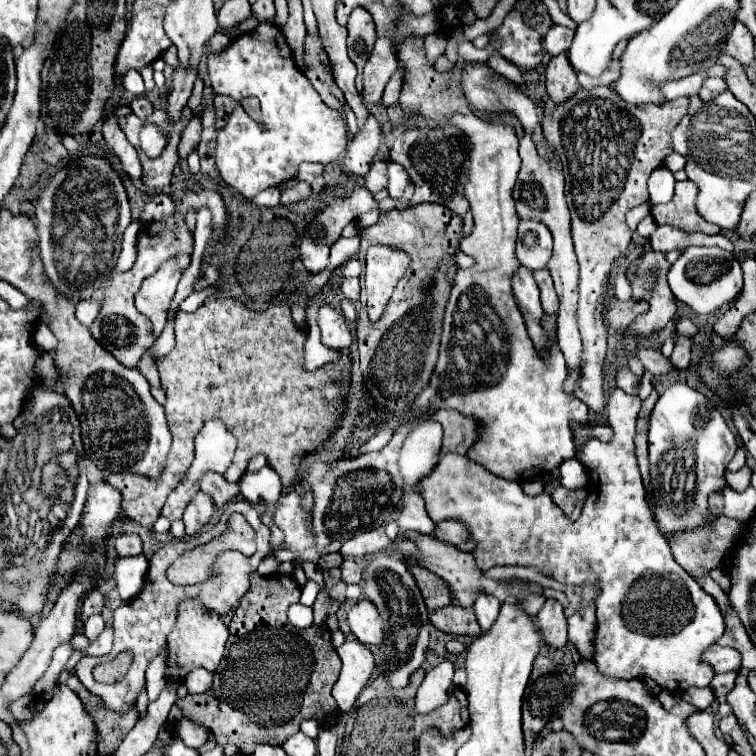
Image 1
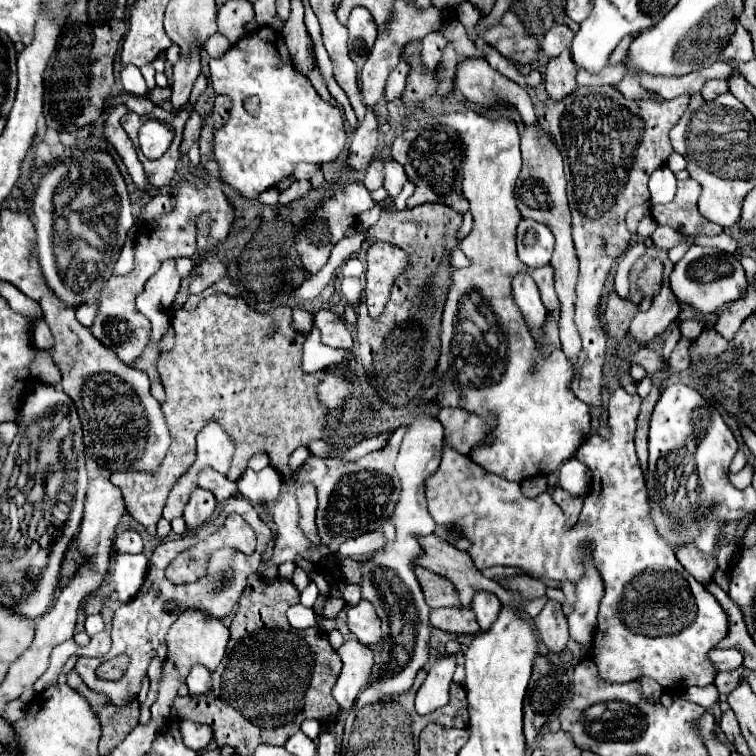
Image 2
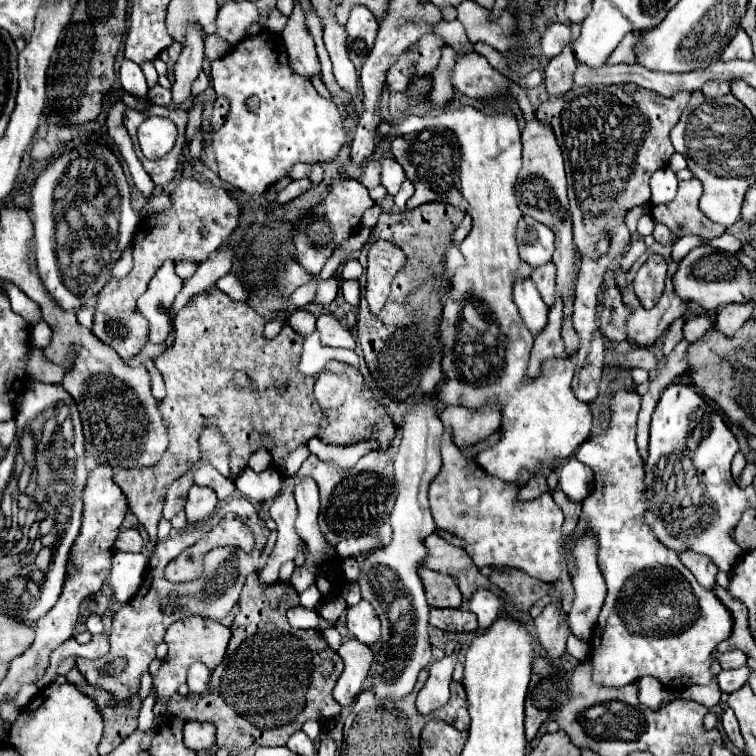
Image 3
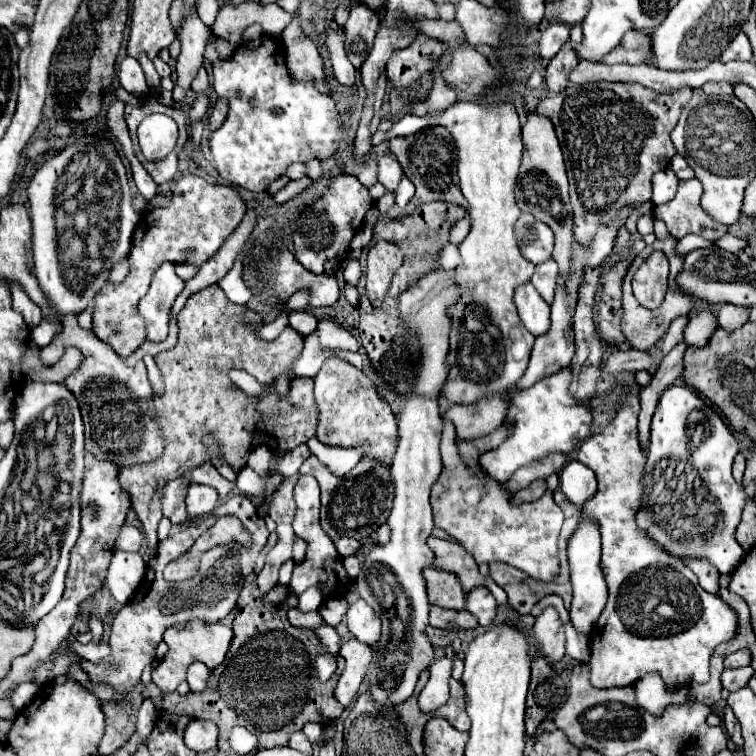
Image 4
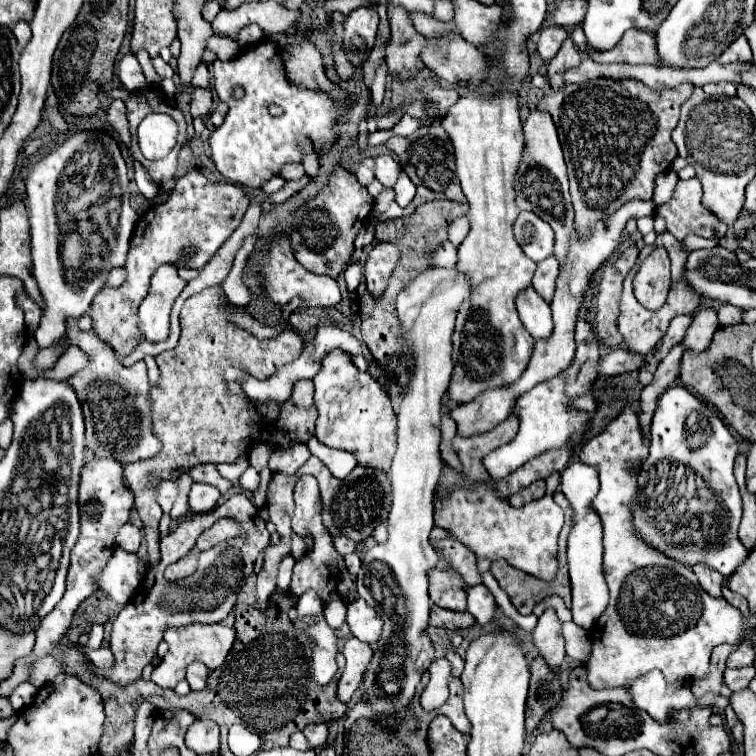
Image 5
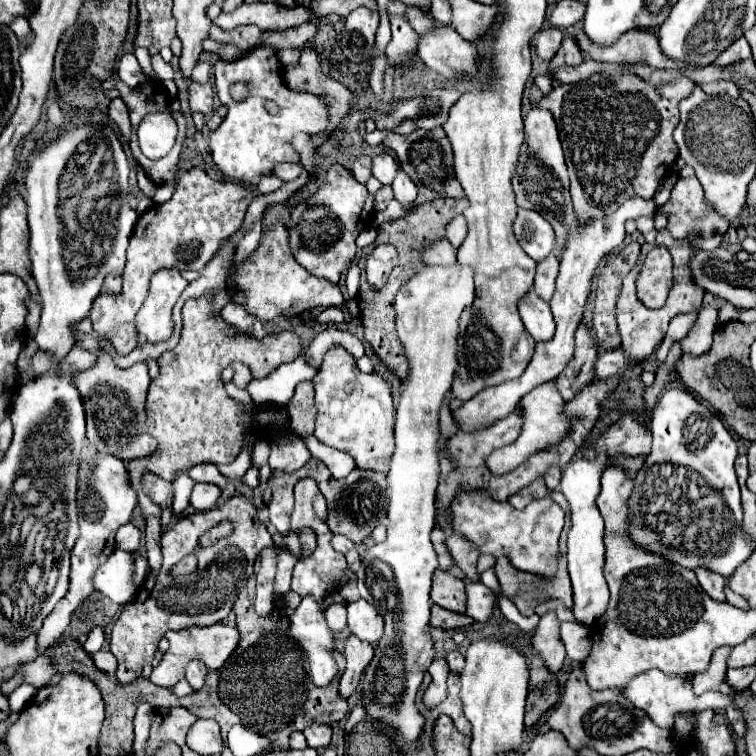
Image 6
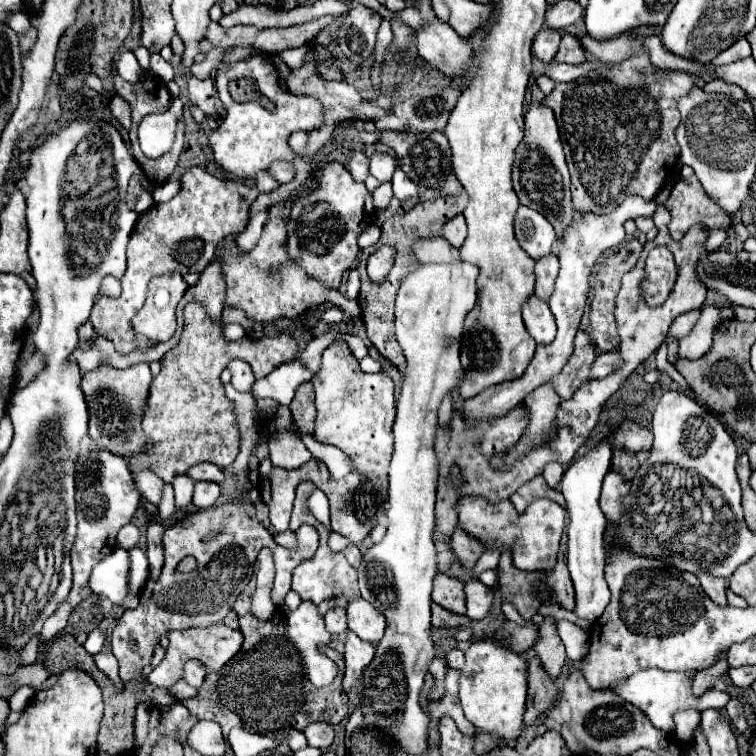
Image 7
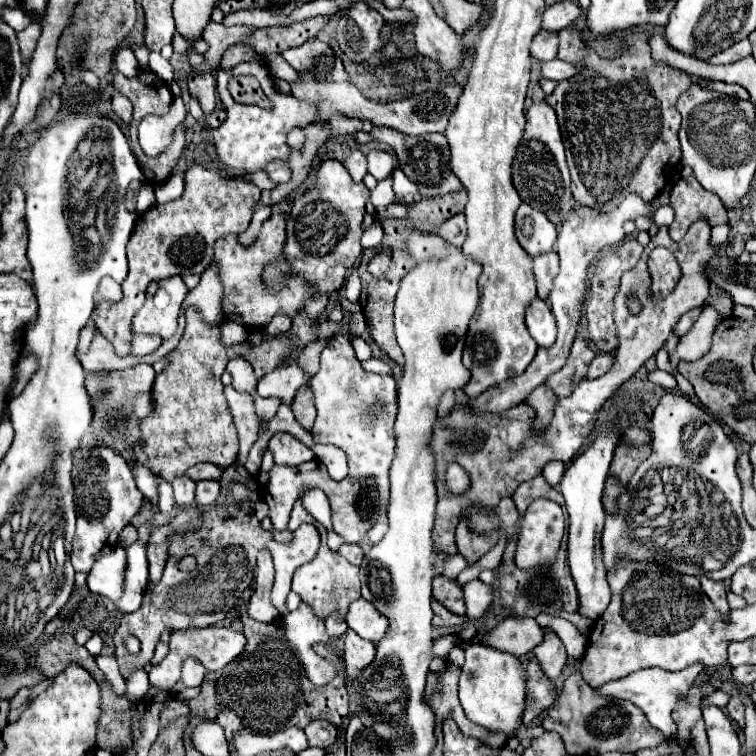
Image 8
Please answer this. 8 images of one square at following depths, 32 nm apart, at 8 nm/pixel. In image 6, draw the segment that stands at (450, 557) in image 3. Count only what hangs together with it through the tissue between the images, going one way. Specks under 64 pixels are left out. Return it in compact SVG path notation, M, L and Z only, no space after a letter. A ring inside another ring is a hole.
M450 534L444 540L444 544L446 544L446 548L448 548L450 556L452 556L454 566L458 566L464 572L466 580L478 582L480 574L476 572L476 560L478 560L476 548L470 542L466 542L462 536L458 536L458 534Z

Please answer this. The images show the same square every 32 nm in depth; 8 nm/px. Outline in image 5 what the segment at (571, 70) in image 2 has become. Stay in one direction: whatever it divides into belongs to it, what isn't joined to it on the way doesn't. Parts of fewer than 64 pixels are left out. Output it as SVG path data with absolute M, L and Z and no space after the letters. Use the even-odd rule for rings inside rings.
M568 38L564 40L560 52L550 60L548 64L548 84L550 88L556 92L560 90L566 82L562 78L562 74L568 70L568 68L574 68L576 64L580 64L580 52L578 48L574 46L574 42Z

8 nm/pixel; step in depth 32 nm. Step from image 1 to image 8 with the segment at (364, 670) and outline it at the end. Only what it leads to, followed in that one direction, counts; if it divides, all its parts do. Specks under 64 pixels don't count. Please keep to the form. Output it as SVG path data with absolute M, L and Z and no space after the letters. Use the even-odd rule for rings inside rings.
M348 630L344 640L344 664L346 664L346 678L356 680L360 672L374 660L374 644L360 638L356 632Z

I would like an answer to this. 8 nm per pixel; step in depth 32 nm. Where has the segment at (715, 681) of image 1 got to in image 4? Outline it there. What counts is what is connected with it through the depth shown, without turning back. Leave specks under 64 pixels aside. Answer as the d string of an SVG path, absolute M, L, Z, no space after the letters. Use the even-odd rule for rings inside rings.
M744 666L744 668L738 668L738 670L724 670L722 676L720 676L722 688L728 690L728 692L736 692L736 690L740 690L748 684L752 674L754 674L754 670L750 666Z

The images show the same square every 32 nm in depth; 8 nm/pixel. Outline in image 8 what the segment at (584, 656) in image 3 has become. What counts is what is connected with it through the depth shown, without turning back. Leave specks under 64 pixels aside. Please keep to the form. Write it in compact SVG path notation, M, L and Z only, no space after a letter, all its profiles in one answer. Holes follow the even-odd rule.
M538 614L536 616L536 622L538 626L550 626L558 636L560 640L566 644L566 654L572 658L572 660L580 660L588 648L588 638L568 620L562 620L562 618L554 618L554 616L548 616L548 614Z

